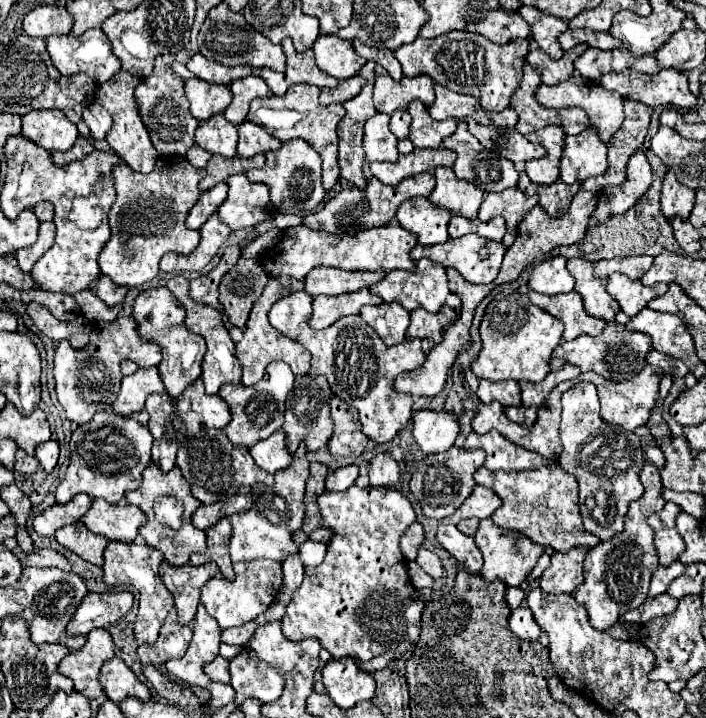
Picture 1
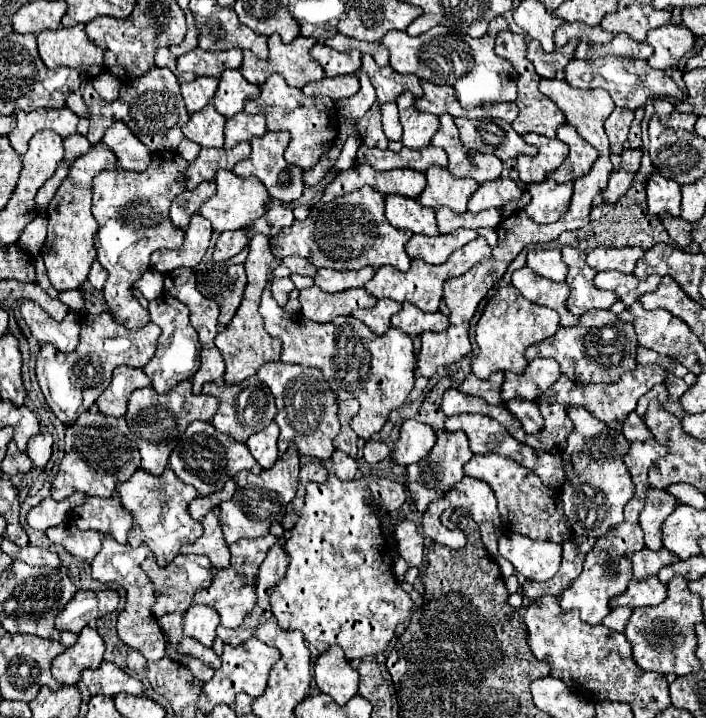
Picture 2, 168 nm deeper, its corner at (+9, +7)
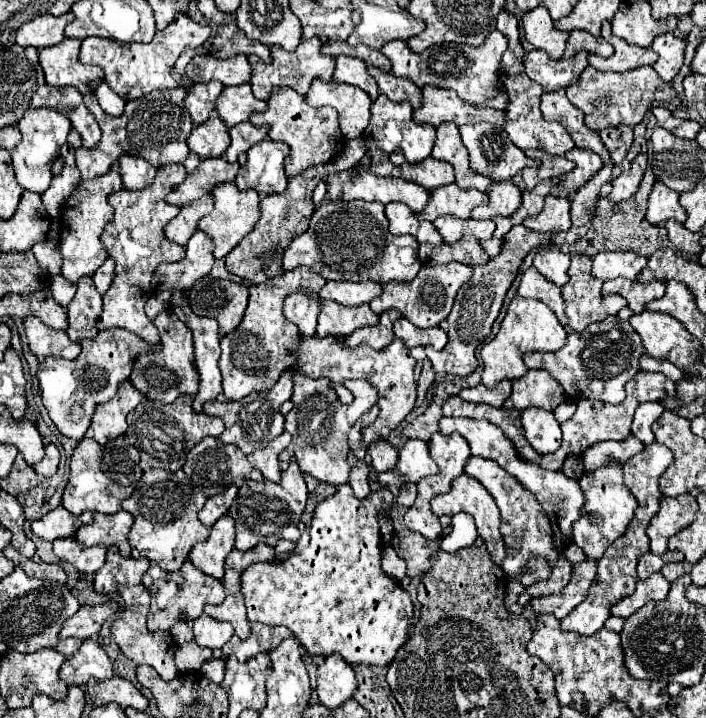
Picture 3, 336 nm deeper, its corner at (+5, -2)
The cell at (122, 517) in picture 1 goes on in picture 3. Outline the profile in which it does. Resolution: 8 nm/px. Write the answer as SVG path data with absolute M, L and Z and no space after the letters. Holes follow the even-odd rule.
M119 511L113 515L105 513L95 513L95 519L91 525L83 525L75 539L85 545L93 547L97 543L103 545L115 545L123 557L131 555L131 545L127 541L127 533L133 525L133 515L127 511Z

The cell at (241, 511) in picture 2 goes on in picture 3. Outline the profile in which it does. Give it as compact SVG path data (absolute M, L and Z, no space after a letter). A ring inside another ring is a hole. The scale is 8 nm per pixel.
M291 459L289 467L281 473L279 483L263 481L257 485L253 479L243 479L237 499L229 509L229 515L235 519L235 529L237 529L235 549L247 551L261 543L273 547L279 539L297 543L301 537L297 523L301 519L305 503L307 503L307 485L303 473L299 471L299 465L295 465L295 459Z

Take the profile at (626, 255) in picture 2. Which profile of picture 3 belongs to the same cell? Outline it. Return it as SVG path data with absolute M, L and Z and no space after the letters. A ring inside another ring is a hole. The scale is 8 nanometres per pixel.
M605 251L593 257L593 275L601 281L607 279L635 279L637 273L647 265L647 257L631 251Z

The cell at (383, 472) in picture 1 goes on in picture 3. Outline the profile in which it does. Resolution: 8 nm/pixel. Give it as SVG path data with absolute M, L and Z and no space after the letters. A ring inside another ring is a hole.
M379 437L379 441L369 445L369 455L371 455L371 465L375 467L377 473L395 469L399 459L399 451L383 437Z

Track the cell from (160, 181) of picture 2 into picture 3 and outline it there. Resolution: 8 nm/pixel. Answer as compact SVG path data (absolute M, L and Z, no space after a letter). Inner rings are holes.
M171 163L157 169L157 175L149 187L143 191L127 191L121 189L109 197L109 205L115 209L113 221L101 235L103 245L109 249L109 257L115 259L115 277L111 289L103 295L103 311L97 317L97 329L105 331L111 327L121 327L133 331L143 341L157 345L159 331L153 321L145 315L145 303L151 297L151 275L159 263L181 261L185 257L185 249L181 245L173 245L165 241L163 229L165 225L179 213L179 207L169 205L165 201L167 193L171 193L177 185L187 177L185 167Z

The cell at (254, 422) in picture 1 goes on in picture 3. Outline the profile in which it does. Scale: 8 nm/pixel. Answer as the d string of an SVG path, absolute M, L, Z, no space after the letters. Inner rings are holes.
M287 371L281 375L281 379L275 383L275 387L267 393L253 393L243 397L241 401L207 401L207 405L203 405L203 413L205 415L213 415L219 417L225 423L225 431L221 433L221 441L223 443L233 443L237 445L243 453L253 453L257 449L263 449L273 437L283 433L283 425L285 425L285 417L281 415L279 407L291 399L293 395L293 383L291 383L293 373Z

